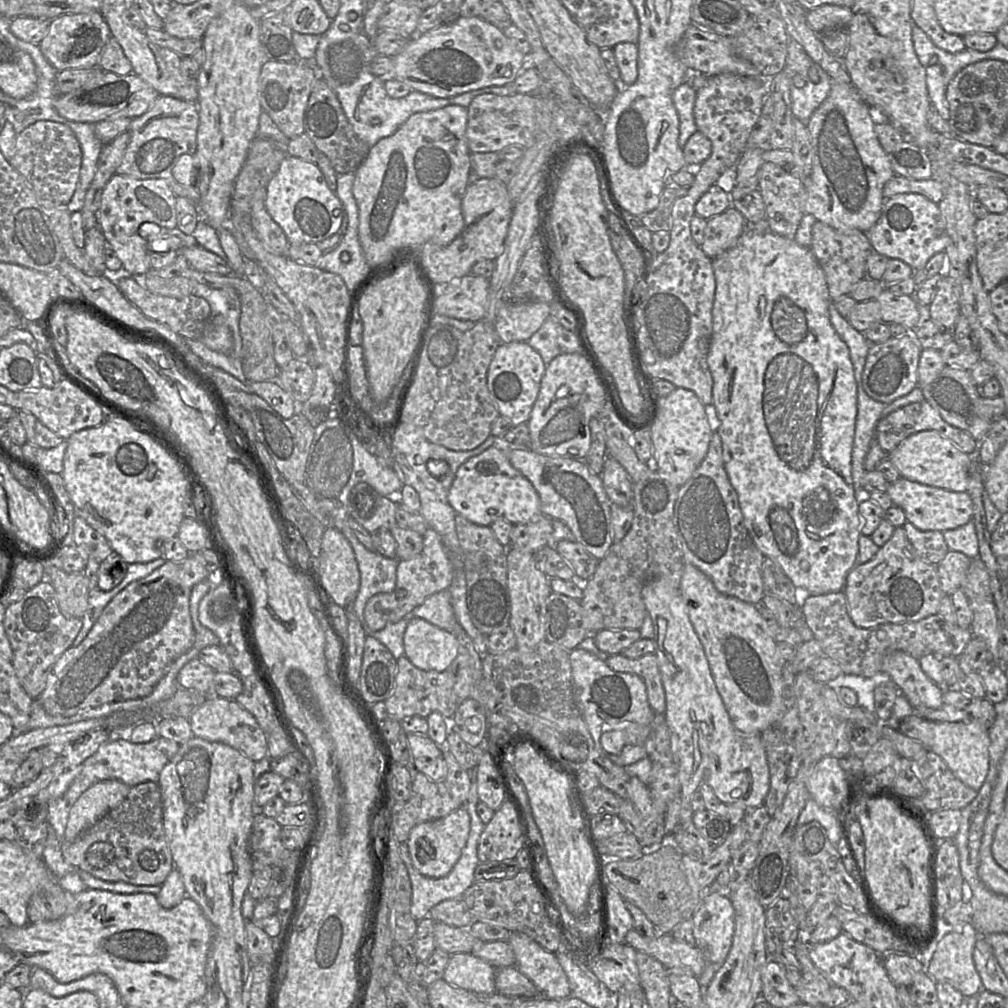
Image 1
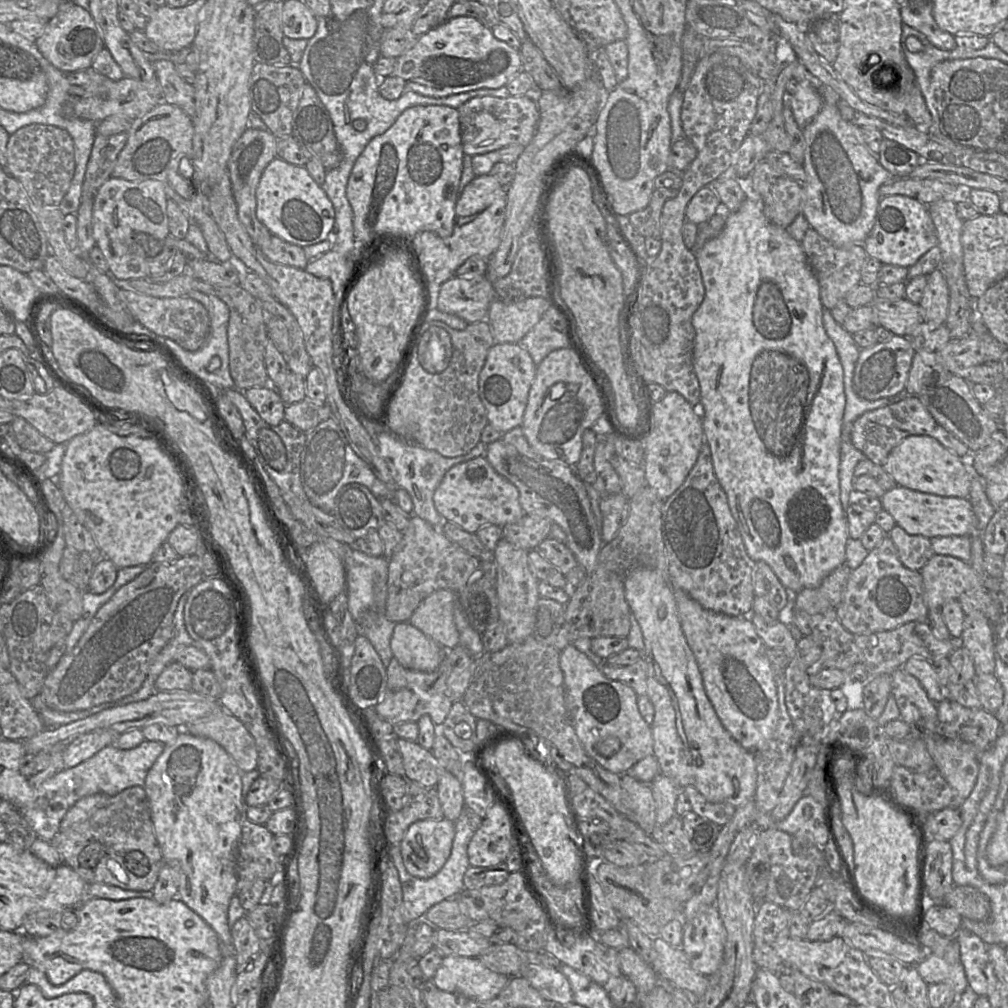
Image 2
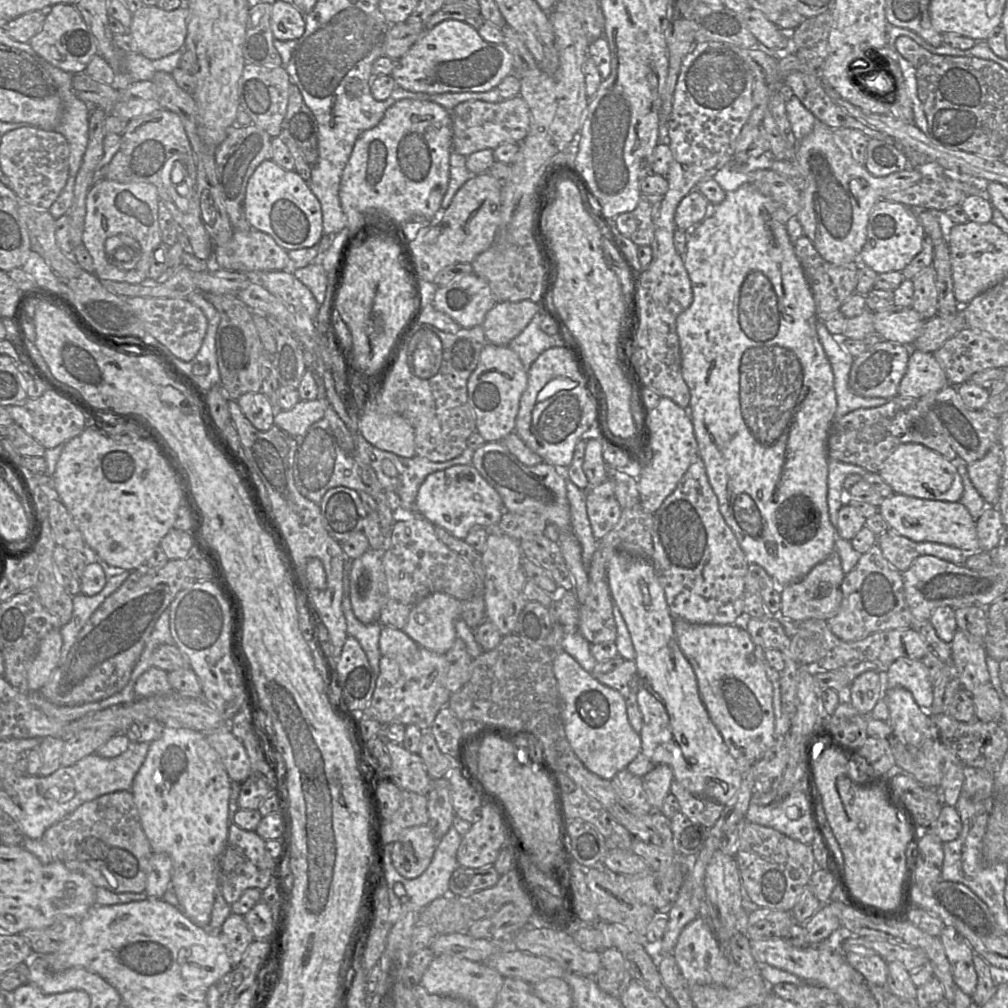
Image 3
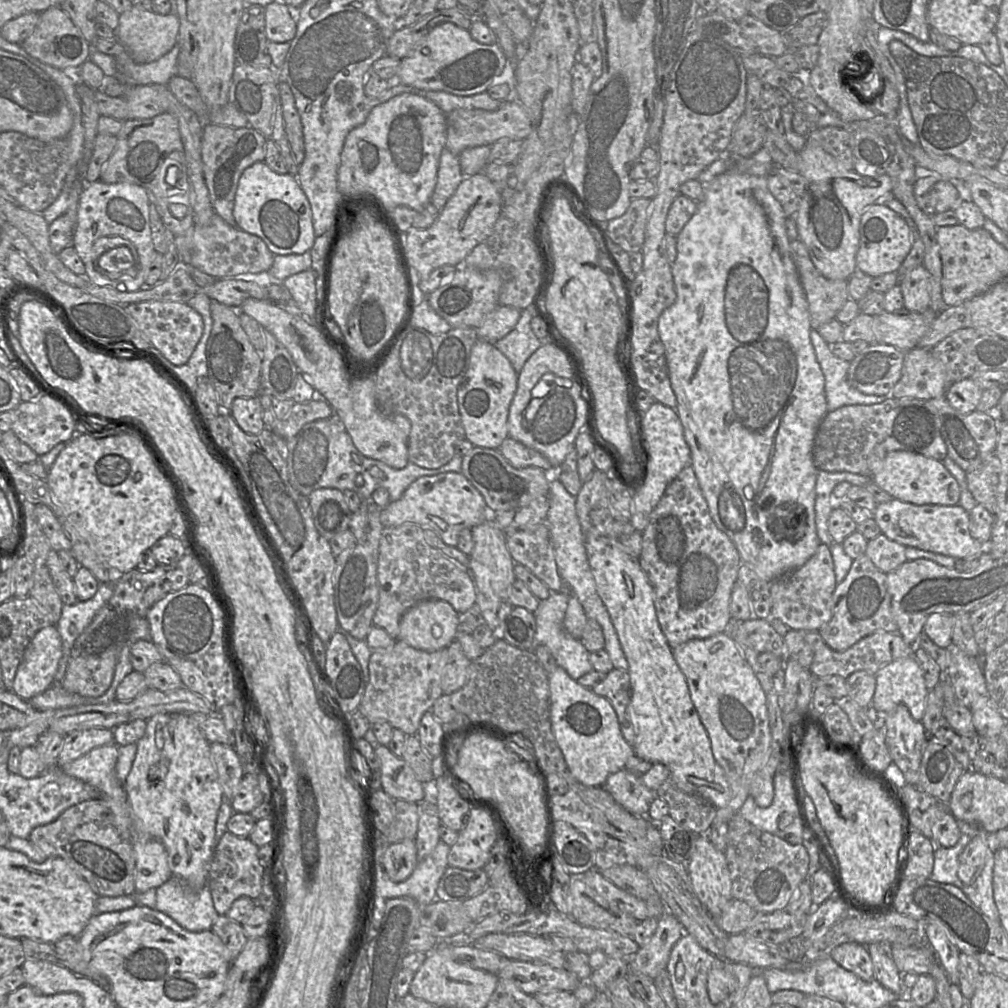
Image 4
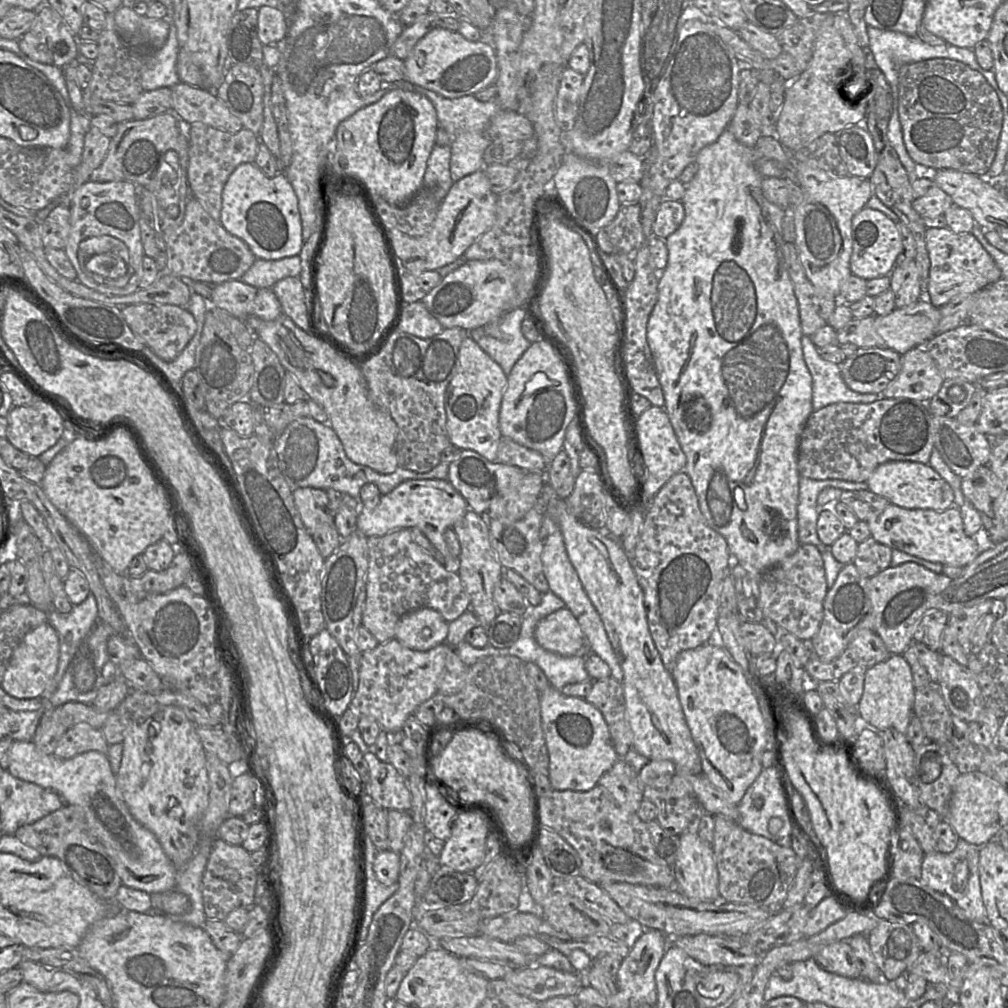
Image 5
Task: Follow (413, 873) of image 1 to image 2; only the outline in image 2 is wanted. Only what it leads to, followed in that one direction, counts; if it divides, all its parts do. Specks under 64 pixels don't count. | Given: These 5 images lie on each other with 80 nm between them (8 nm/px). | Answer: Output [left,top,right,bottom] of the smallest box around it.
[388,806,474,923]

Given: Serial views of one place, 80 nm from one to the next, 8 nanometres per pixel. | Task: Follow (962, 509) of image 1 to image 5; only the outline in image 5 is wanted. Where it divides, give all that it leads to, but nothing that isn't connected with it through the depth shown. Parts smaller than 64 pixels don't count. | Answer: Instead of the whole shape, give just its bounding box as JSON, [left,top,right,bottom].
[866,503,982,567]

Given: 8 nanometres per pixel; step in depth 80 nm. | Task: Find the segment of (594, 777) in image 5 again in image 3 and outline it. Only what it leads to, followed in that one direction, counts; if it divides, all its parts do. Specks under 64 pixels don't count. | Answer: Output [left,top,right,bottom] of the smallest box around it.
[553,651,641,780]

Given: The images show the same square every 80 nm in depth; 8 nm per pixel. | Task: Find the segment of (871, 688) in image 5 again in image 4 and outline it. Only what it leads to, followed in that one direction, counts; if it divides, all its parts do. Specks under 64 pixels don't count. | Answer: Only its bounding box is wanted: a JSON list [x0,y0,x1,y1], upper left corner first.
[868,657,929,720]

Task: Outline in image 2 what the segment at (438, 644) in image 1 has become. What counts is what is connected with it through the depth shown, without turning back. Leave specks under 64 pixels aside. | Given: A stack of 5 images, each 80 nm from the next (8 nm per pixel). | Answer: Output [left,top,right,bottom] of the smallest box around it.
[390,622,446,672]

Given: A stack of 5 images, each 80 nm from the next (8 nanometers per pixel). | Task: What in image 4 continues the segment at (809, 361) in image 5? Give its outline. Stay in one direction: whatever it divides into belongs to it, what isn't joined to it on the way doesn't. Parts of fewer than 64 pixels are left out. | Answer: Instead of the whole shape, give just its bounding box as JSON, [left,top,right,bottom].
[810,330,884,412]

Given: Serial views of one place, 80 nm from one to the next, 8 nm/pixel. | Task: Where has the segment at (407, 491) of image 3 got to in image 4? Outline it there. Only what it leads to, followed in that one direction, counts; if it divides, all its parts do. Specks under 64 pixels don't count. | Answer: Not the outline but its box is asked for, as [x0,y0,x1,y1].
[356,452,464,501]

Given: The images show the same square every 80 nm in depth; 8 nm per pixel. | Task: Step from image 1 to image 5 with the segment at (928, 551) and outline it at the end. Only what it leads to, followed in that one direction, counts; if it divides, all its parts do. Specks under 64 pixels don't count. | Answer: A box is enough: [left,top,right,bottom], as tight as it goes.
[852,537,893,577]

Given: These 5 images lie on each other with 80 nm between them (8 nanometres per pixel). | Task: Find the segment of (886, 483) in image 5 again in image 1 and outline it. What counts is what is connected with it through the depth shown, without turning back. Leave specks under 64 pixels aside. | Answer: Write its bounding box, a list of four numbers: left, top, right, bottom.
[888,431,970,492]

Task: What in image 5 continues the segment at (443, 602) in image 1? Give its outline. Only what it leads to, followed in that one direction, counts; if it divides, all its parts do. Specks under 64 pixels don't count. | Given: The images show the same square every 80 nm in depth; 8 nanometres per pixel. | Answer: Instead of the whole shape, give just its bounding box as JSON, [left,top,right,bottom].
[394,607,449,650]

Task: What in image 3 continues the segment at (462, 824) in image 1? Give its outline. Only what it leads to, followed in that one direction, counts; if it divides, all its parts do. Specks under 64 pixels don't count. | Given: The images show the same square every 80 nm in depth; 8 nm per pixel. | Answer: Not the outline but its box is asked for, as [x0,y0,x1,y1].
[392,824,439,879]

